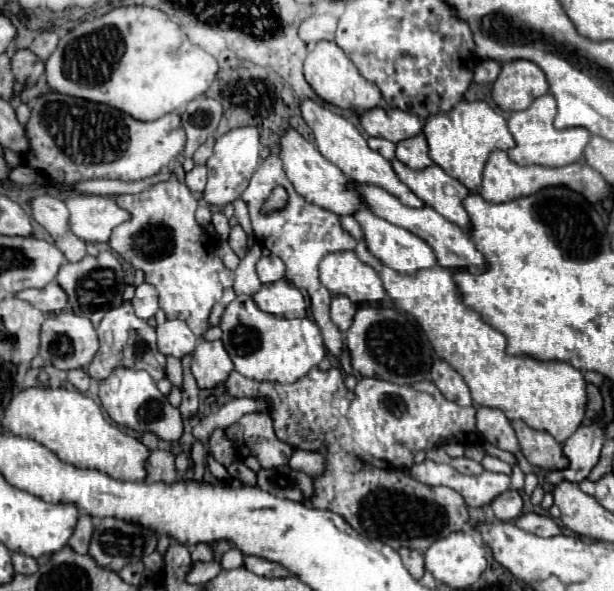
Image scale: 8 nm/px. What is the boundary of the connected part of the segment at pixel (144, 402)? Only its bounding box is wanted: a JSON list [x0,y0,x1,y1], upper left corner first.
[99,367,183,441]

